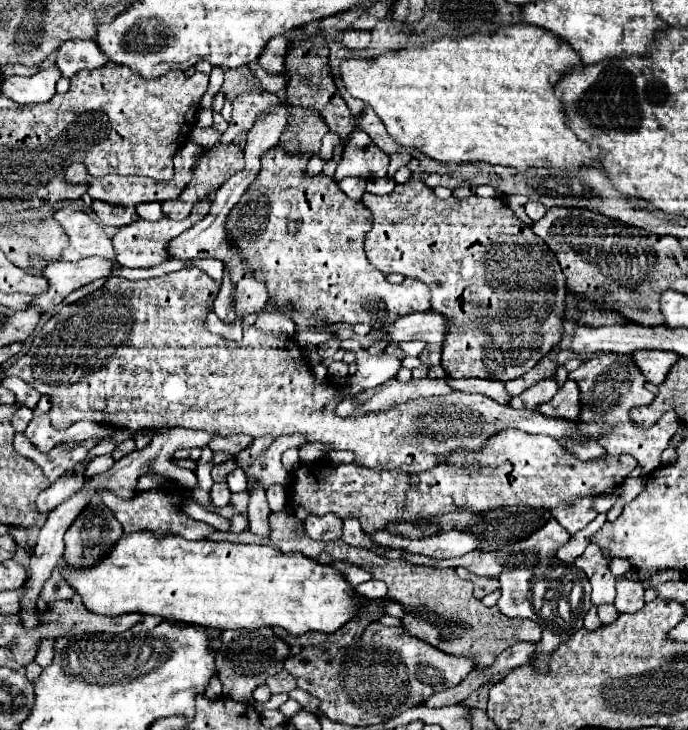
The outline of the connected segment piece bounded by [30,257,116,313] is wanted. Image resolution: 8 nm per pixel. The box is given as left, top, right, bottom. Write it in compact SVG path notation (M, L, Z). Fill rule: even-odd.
M88 257L76 263L64 263L64 261L56 261L46 265L44 269L44 277L48 281L48 289L40 295L36 295L30 303L30 307L38 307L42 309L42 313L48 313L52 309L56 309L64 297L68 293L72 293L74 289L110 275L110 271L116 265L110 261L102 261L100 257Z

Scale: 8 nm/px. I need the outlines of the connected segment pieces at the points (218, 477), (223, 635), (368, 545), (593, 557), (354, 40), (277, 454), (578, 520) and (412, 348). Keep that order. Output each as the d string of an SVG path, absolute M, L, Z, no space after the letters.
M224 461L224 463L220 463L220 465L214 465L214 469L212 469L212 479L214 479L216 483L220 483L220 481L224 481L224 477L226 477L230 471L234 471L234 469L238 469L238 463L236 463L236 461Z
M270 627L262 629L226 629L218 635L220 647L214 651L214 661L218 665L218 677L222 681L224 697L248 703L252 701L252 691L264 685L268 677L284 669L284 661L290 655L290 645L274 635Z
M346 517L344 519L344 529L342 529L342 541L346 541L348 545L358 545L358 547L364 547L364 549L370 549L370 551L376 551L378 553L378 545L372 543L366 533L360 529L360 521L354 519L354 517Z
M598 545L586 547L586 551L574 559L574 565L580 567L586 577L592 583L592 603L602 605L602 603L614 603L616 597L616 579L608 571L608 563L602 557L602 551Z
M346 29L346 33L342 33L342 43L348 49L366 49L370 43L370 33L358 29Z
M280 437L280 439L276 439L276 441L270 445L270 449L268 449L262 457L258 457L258 459L254 461L254 465L246 471L248 483L250 483L252 479L258 479L264 489L268 489L272 483L288 485L288 481L290 481L288 477L290 477L290 475L288 475L283 465L280 464L280 457L282 457L282 453L284 453L286 449L290 449L290 447L300 447L300 445L302 445L302 439L298 439L298 437Z
M592 497L578 499L576 503L562 503L560 507L552 509L552 515L556 521L570 533L576 535L580 529L584 529L598 513L592 509Z
M406 341L406 343L396 343L400 347L400 351L404 351L404 355L408 357L418 357L420 351L426 347L424 341Z

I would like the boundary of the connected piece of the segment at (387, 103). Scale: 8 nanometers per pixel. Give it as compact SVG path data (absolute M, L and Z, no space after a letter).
M502 25L498 33L440 37L420 47L382 53L374 59L344 59L340 73L346 91L366 101L386 125L390 137L436 161L486 161L516 167L578 169L596 161L598 149L580 141L566 125L562 105L552 87L566 69L582 65L578 53L560 37L536 25Z

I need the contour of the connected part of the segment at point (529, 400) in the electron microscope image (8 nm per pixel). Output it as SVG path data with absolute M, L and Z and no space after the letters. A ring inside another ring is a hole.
M544 379L544 381L536 383L534 387L526 389L522 395L514 397L510 401L510 407L514 407L514 409L538 409L538 405L550 401L556 395L556 391L558 391L556 381L554 379Z

